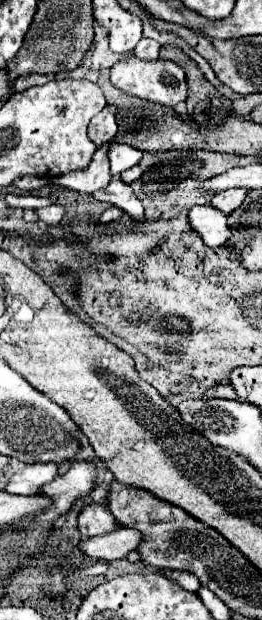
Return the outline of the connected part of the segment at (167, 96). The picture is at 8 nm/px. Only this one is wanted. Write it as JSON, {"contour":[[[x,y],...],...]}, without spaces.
{"contour":[[[134,54],[122,56],[112,68],[110,68],[110,82],[124,90],[130,96],[138,96],[162,106],[178,106],[186,98],[186,76],[184,70],[172,62],[172,60],[140,60]]]}

